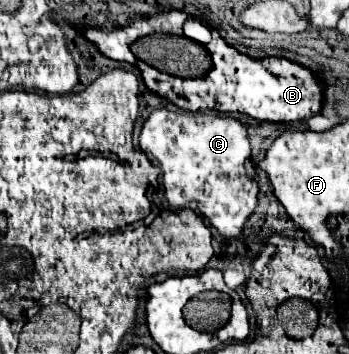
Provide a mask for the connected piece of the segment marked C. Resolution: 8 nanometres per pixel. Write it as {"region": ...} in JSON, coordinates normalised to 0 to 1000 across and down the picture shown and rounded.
{"region":[[[450,308],[410,353],[398,415],[461,472],[473,556],[490,585],[570,596],[645,669],[685,669],[696,658],[702,624],[736,585],[742,540],[736,511],[702,489],[719,415],[696,347],[662,331],[628,331],[605,314],[542,325]]]}

